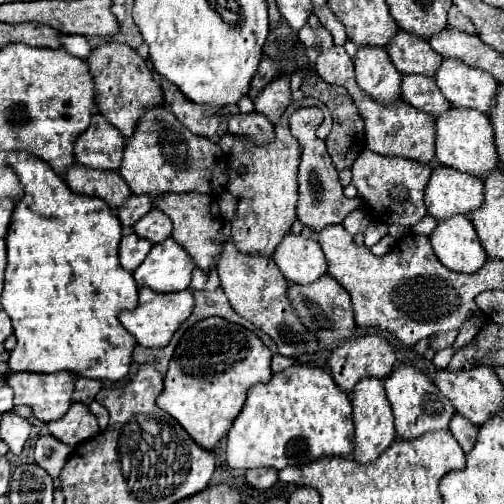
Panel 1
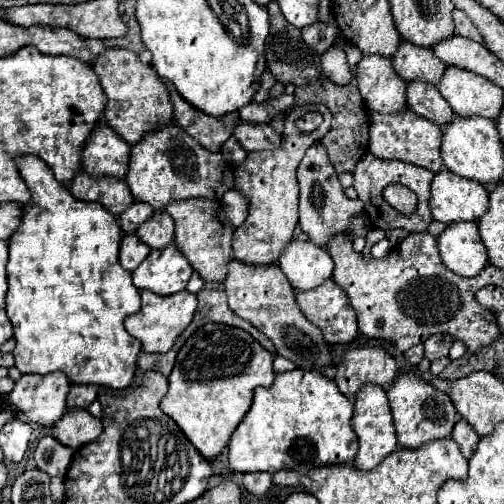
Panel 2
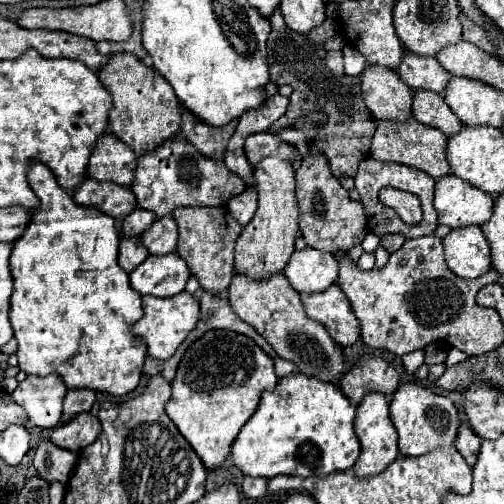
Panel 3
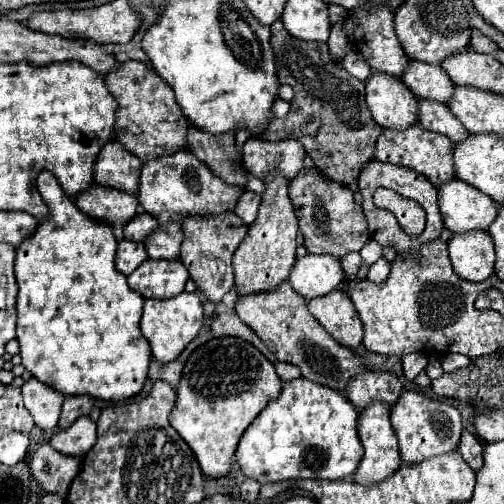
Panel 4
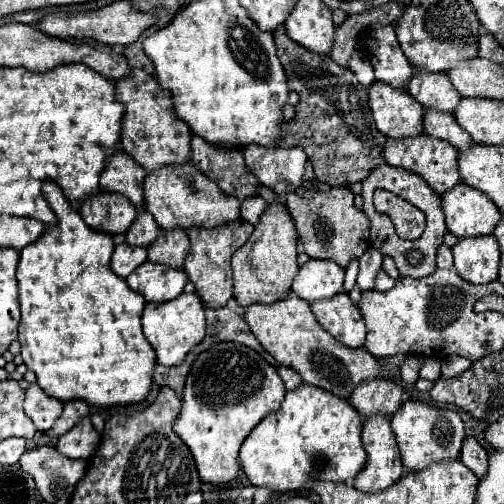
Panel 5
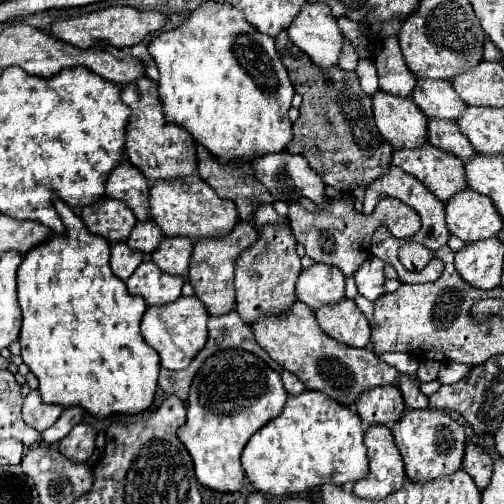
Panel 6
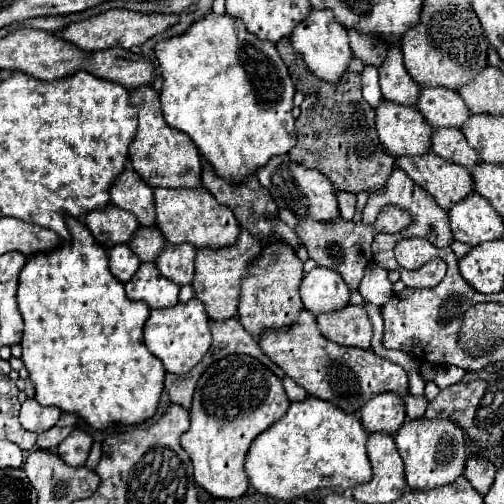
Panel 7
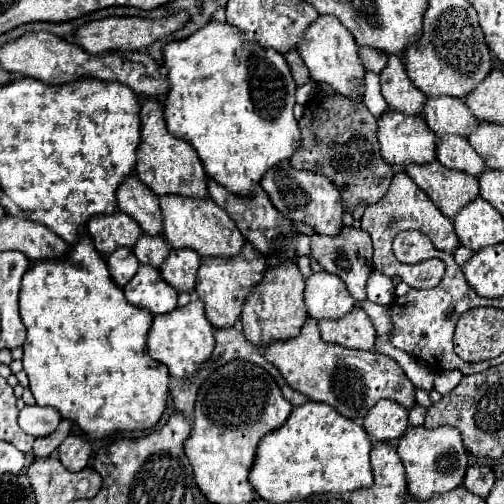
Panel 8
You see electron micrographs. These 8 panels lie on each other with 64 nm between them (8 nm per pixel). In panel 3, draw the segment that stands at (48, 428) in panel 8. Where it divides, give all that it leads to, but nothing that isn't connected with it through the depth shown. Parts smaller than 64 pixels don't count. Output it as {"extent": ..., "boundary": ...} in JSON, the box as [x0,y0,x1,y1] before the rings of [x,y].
{"extent":[12,374,66,428],"boundary":[[[48,374],[44,378],[40,376],[26,376],[26,380],[22,380],[18,384],[18,388],[12,392],[12,398],[18,406],[22,406],[28,414],[30,424],[38,426],[38,428],[56,428],[62,420],[62,402],[66,396],[66,384],[58,374]]]}

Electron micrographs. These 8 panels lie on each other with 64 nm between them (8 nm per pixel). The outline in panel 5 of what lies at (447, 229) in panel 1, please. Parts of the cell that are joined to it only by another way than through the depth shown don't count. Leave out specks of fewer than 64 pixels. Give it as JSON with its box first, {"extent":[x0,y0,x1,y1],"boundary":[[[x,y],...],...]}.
{"extent":[452,234,498,284],"boundary":[[[492,234],[460,238],[452,246],[456,272],[472,284],[488,284],[498,278],[498,242]]]}

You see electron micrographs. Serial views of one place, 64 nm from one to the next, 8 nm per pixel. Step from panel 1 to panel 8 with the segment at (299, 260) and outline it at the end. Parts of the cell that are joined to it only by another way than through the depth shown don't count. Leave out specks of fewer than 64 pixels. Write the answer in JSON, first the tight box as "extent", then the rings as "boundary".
{"extent":[304,272,354,320],"boundary":[[[314,272],[306,278],[304,302],[314,320],[340,318],[354,308],[354,298],[350,298],[346,284],[328,272]]]}

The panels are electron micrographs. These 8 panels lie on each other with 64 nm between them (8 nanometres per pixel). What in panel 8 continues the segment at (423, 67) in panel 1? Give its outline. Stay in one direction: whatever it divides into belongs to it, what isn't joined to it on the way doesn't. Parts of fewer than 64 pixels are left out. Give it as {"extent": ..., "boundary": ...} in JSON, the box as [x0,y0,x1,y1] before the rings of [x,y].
{"extent":[422,96,478,136],"boundary":[[[428,96],[422,112],[426,124],[436,136],[460,134],[468,136],[478,120],[472,116],[470,108],[460,98],[452,96]]]}

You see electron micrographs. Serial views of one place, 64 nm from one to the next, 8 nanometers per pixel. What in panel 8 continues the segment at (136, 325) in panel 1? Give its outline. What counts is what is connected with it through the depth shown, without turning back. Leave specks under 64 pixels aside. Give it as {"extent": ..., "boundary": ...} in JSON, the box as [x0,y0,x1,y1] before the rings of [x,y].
{"extent":[146,300,214,376],"boundary":[[[192,300],[188,306],[176,308],[168,314],[154,316],[148,340],[146,340],[148,354],[166,364],[170,370],[170,376],[188,376],[192,374],[204,360],[210,358],[214,350],[214,336],[212,336],[212,324],[206,320],[204,304],[200,300]]]}

